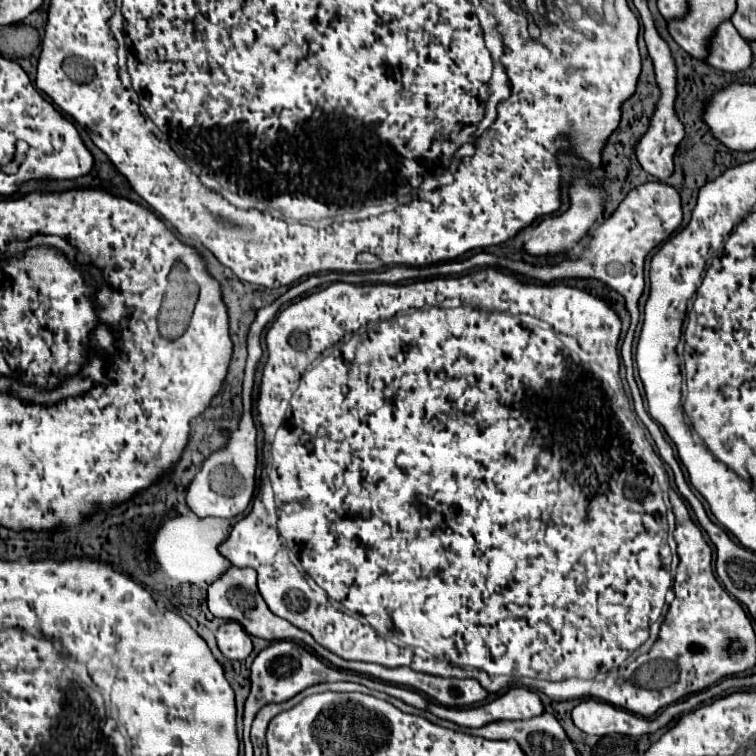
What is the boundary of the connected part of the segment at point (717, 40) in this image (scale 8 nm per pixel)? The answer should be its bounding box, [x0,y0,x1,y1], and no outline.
[705,21,751,73]

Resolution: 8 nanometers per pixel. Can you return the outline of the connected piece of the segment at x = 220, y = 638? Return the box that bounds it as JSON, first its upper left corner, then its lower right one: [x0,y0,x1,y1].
[215,621,253,661]

